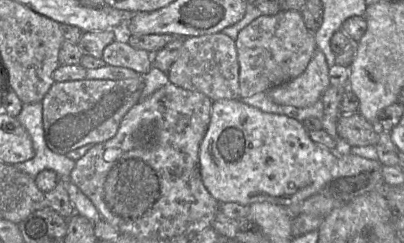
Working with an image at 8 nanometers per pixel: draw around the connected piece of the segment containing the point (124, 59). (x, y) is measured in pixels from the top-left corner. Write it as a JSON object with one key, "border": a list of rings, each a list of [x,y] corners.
{"border":[[[121,34],[104,48],[102,59],[107,65],[130,68],[140,75],[148,73],[153,66],[153,54],[131,47],[126,41],[126,35]]]}

